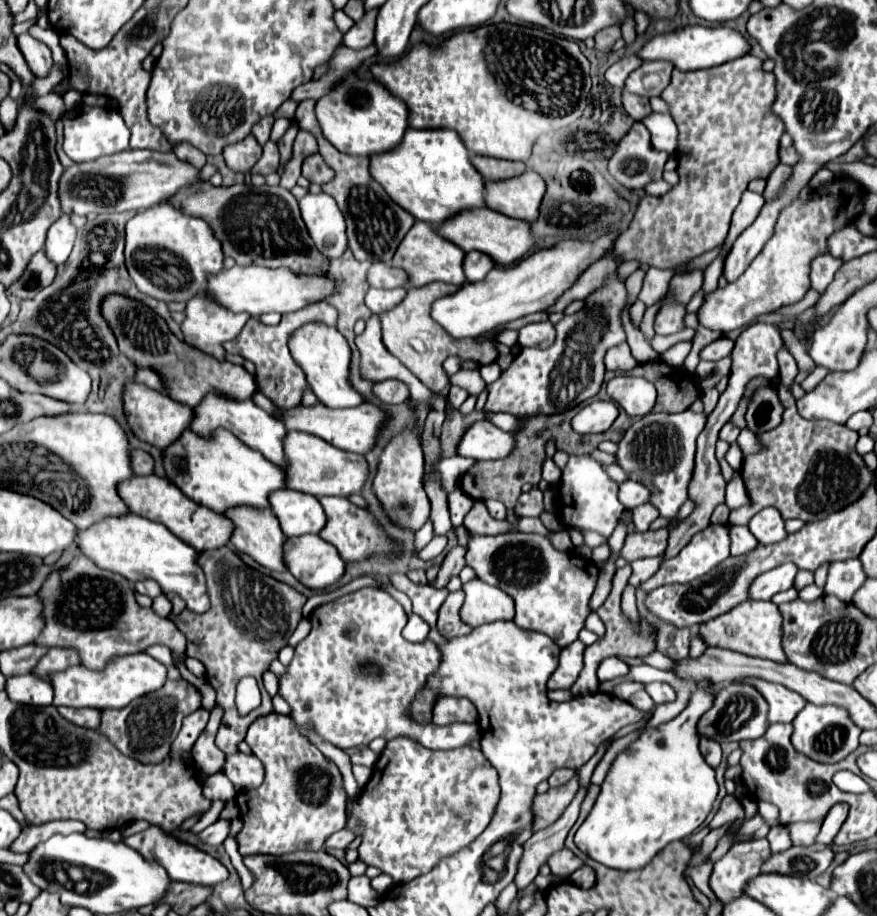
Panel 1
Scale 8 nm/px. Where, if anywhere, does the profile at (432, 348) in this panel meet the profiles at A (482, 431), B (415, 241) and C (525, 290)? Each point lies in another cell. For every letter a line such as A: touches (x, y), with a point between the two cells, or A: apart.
A: apart
B: touches (434, 282)
C: touches (440, 325)

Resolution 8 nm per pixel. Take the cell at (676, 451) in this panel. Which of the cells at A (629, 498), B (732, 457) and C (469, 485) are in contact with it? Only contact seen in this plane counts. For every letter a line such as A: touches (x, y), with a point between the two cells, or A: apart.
A: touches (643, 485)
B: apart
C: touches (627, 429)

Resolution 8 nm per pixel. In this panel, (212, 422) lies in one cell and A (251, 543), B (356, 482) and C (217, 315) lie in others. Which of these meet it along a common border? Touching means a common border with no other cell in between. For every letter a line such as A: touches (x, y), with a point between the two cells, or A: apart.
A: apart
B: touches (284, 451)
C: apart

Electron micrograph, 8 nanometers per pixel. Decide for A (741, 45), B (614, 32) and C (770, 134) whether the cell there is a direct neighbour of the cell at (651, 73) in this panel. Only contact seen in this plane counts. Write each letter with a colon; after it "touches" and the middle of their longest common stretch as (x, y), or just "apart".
A: touches (661, 59)
B: apart
C: touches (668, 83)

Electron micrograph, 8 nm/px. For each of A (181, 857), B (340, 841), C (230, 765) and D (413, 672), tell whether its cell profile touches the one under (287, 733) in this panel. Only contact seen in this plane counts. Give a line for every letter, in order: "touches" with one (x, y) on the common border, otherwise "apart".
A: apart
B: touches (330, 835)
C: touches (263, 772)
D: touches (294, 723)

